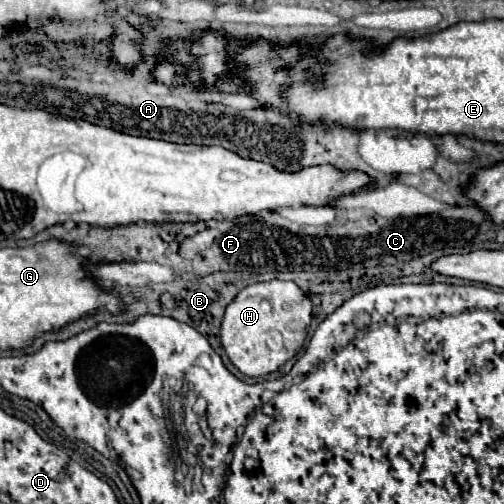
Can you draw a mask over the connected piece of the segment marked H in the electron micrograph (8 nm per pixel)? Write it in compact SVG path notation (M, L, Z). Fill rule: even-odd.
M271 280L243 288L221 322L221 342L229 360L247 376L263 376L275 372L291 360L305 344L311 324L311 300L295 282Z

